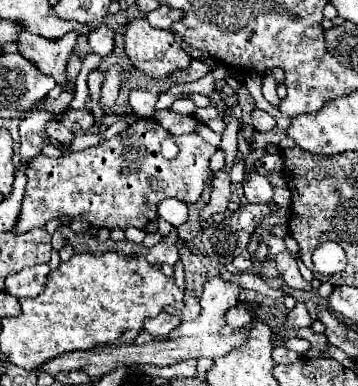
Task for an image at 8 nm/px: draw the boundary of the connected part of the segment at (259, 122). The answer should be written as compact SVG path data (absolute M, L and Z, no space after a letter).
M254 109L252 111L252 125L256 127L258 133L266 133L266 131L272 131L276 127L276 121L272 115L268 115L266 111L262 109Z

